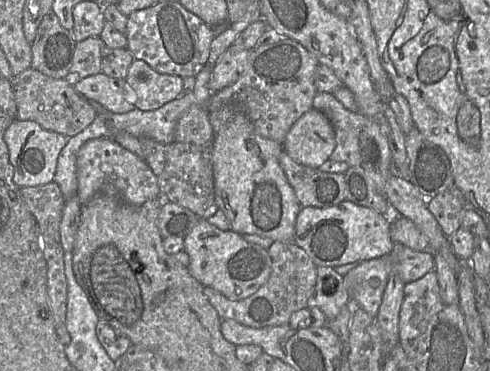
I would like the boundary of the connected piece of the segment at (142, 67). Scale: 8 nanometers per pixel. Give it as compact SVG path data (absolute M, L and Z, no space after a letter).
M134 59L125 82L136 94L136 101L129 97L129 103L142 111L157 110L183 93L182 77L161 74L142 60Z

